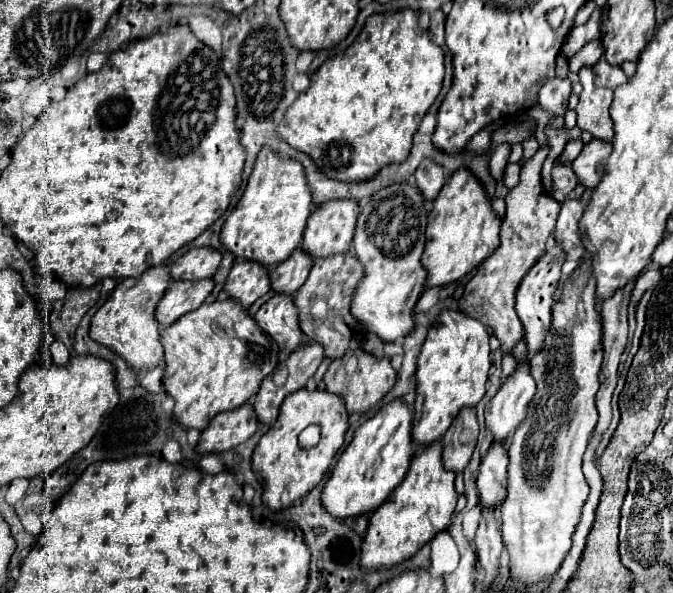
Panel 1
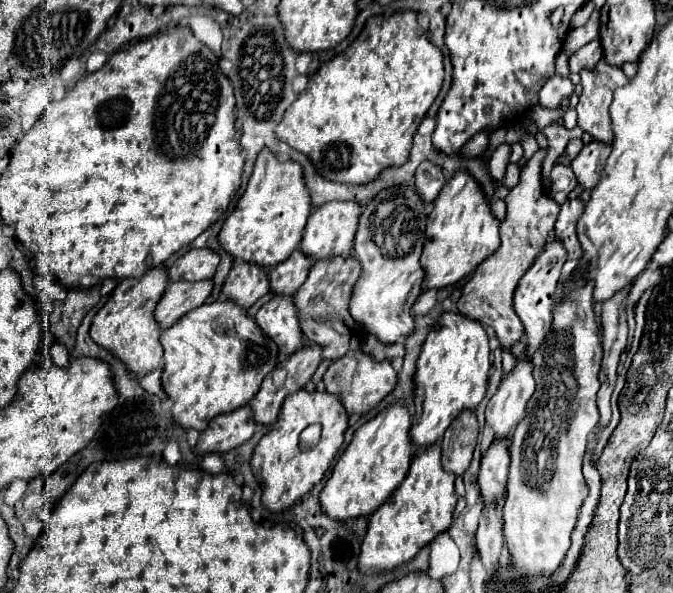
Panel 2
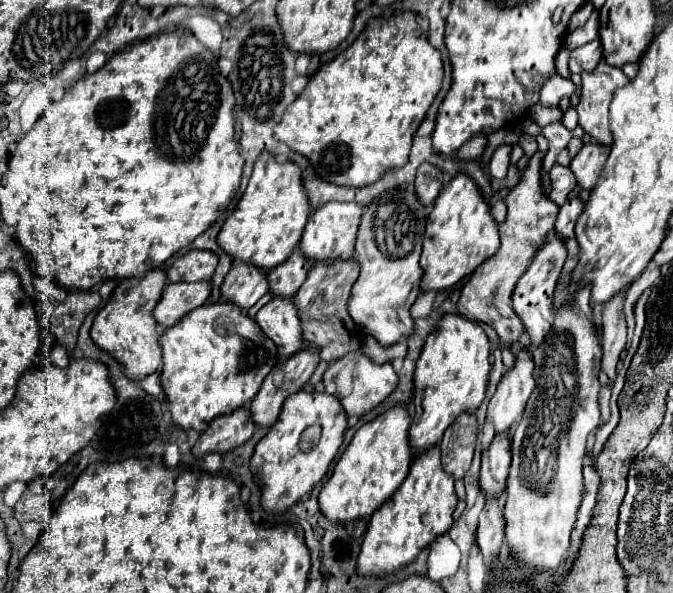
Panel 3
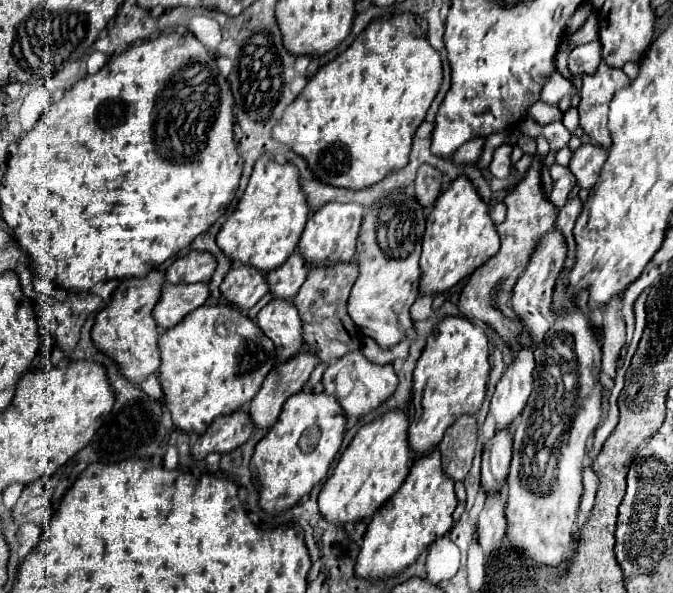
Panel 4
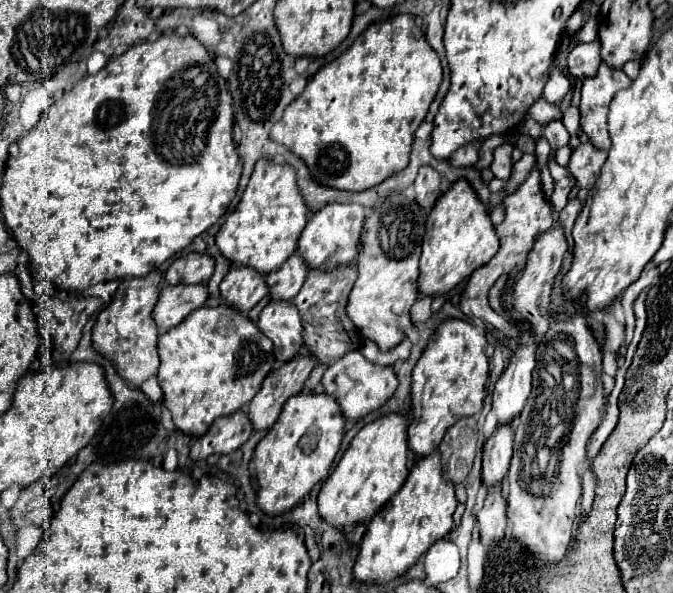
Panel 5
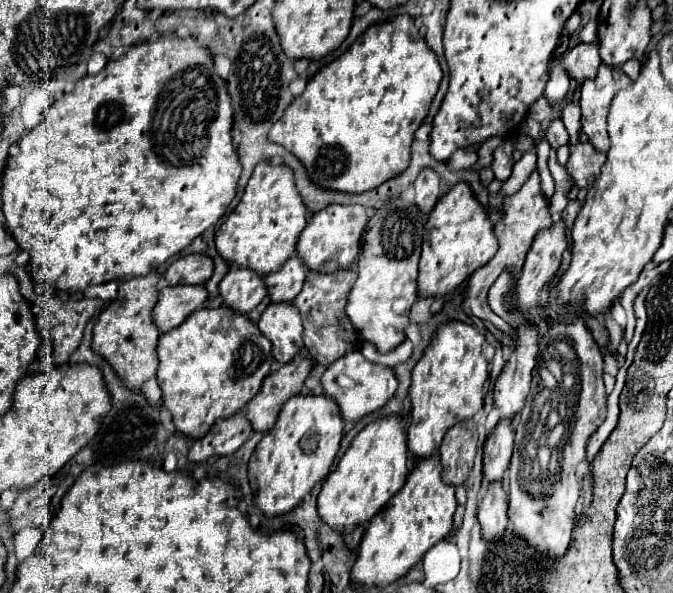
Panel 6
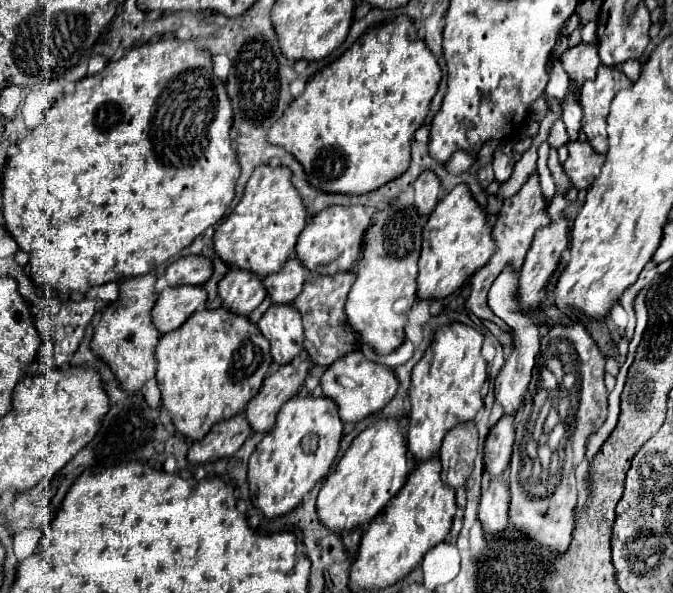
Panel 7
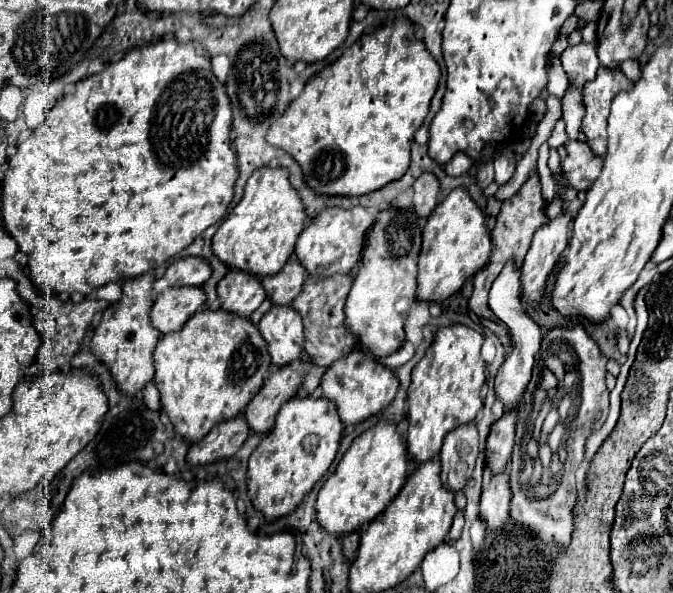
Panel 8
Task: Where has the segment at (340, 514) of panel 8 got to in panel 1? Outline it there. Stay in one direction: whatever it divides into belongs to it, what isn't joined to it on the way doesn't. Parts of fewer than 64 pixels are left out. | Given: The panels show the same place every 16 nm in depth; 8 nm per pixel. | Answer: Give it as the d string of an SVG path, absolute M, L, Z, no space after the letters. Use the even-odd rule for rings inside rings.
M402 398L382 406L356 432L336 462L330 480L322 490L324 508L336 518L354 518L374 512L388 494L402 482L412 458L412 412Z

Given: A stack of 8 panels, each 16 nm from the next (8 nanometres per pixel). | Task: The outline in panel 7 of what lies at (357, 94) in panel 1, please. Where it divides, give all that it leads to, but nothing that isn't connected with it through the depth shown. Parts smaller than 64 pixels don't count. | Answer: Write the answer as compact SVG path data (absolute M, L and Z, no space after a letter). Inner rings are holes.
M398 16L396 20L388 22L388 24L378 24L374 28L370 28L366 34L362 34L338 60L334 60L332 64L328 64L326 68L322 68L316 76L312 76L304 88L304 92L292 100L292 104L284 110L282 118L276 120L268 132L268 142L272 144L278 144L282 148L286 148L290 154L294 154L300 164L304 166L306 174L308 174L308 180L312 186L324 190L324 192L344 192L344 194L364 194L364 192L370 192L370 190L376 190L378 186L386 184L388 180L400 176L400 172L404 172L410 164L410 144L414 140L414 132L422 126L426 114L428 114L428 108L430 108L430 102L438 90L438 84L440 84L440 78L442 78L442 70L440 70L440 64L436 60L436 56L430 52L430 48L424 44L424 40L420 36L416 36L416 26L412 22L410 16Z

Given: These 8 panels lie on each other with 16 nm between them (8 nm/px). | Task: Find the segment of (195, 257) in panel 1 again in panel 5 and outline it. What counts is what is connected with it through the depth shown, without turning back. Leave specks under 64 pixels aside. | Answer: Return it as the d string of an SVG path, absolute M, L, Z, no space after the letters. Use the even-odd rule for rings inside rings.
M190 252L182 258L176 258L172 262L172 266L166 270L166 282L168 284L200 284L200 282L208 282L212 278L214 272L214 260L212 256L208 256L206 252Z

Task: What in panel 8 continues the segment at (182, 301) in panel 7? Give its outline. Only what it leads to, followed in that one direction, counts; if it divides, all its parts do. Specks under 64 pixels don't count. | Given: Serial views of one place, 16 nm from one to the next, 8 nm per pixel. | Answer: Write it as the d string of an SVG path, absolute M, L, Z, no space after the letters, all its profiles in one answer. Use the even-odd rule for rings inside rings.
M164 288L150 310L152 324L160 334L180 330L182 324L204 306L206 292L204 288Z

